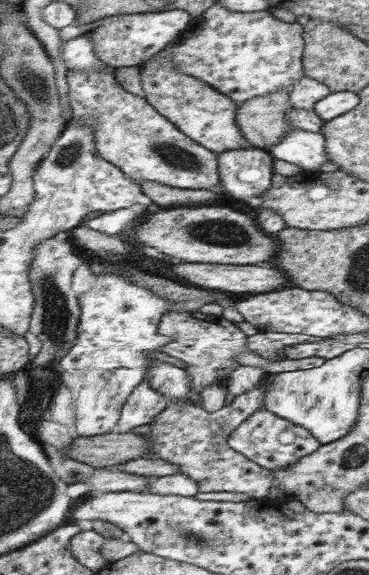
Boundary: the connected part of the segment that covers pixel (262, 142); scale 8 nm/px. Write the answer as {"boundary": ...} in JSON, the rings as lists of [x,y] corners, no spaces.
{"boundary":[[[281,89],[272,94],[261,95],[239,103],[236,111],[236,123],[243,134],[244,141],[250,147],[267,150],[270,146],[281,141],[289,131],[292,131],[293,127],[285,118],[285,113],[291,110],[288,91]]]}

